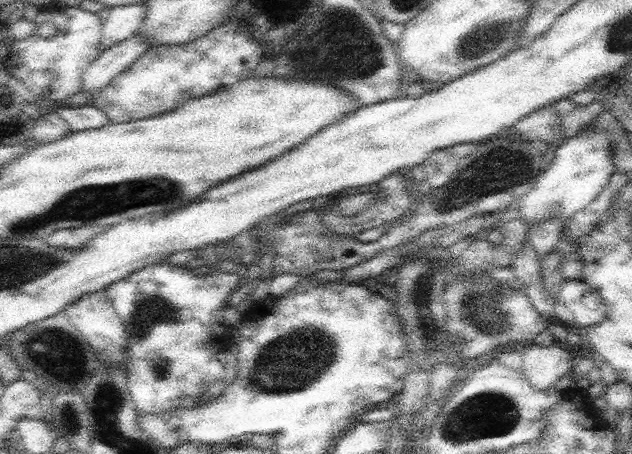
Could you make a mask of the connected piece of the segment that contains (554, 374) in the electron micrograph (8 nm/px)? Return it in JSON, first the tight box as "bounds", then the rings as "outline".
{"bounds":[524,342,575,391],"outline":[[[556,342],[548,347],[532,344],[524,353],[524,375],[538,391],[556,385],[563,375],[573,371],[575,350]]]}

